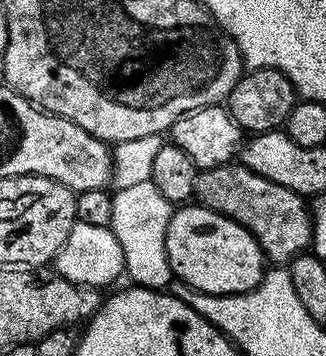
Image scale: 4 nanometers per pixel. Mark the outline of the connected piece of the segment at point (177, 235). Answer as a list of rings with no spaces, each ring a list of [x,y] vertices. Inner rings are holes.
[[[192,202],[173,211],[170,226],[166,226],[166,258],[170,262],[173,277],[186,282],[190,288],[211,296],[229,296],[235,292],[248,292],[260,285],[266,271],[264,251],[258,246],[255,236],[250,235],[238,222],[226,218],[209,208]]]

